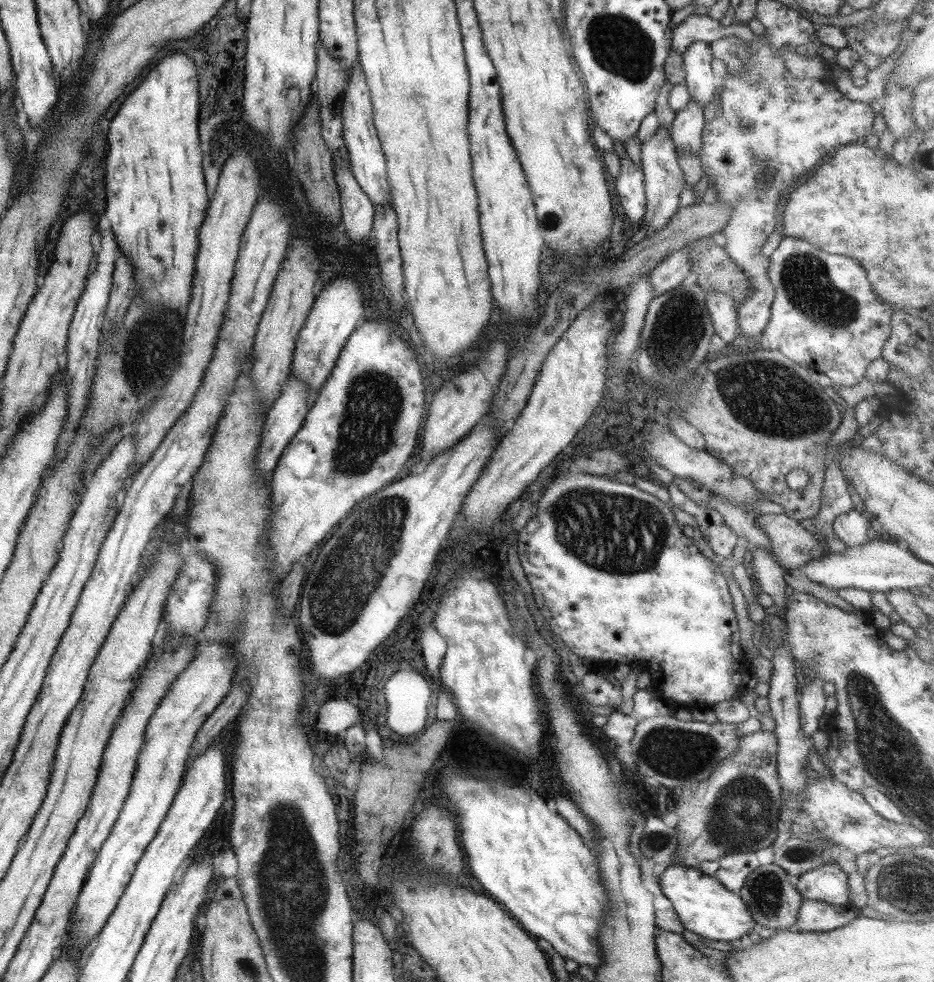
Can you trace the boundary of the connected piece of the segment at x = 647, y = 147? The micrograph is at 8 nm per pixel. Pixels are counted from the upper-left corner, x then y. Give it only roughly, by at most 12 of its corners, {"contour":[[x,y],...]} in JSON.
{"contour":[[669,128],[641,143],[644,238],[679,207],[684,180]]}

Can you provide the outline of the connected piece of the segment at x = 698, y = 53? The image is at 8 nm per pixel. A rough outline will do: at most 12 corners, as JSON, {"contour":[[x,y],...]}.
{"contour":[[691,42],[681,58],[687,93],[703,109],[715,78],[711,45]]}

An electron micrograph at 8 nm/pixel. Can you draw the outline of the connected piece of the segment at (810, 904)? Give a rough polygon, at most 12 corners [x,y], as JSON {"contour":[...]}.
{"contour":[[819,900],[799,906],[797,932],[827,932],[856,917],[852,906]]}

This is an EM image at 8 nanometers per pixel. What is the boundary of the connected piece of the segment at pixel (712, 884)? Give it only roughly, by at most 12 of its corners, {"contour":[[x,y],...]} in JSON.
{"contour":[[697,867],[657,878],[683,928],[737,944],[759,928],[738,894]]}

